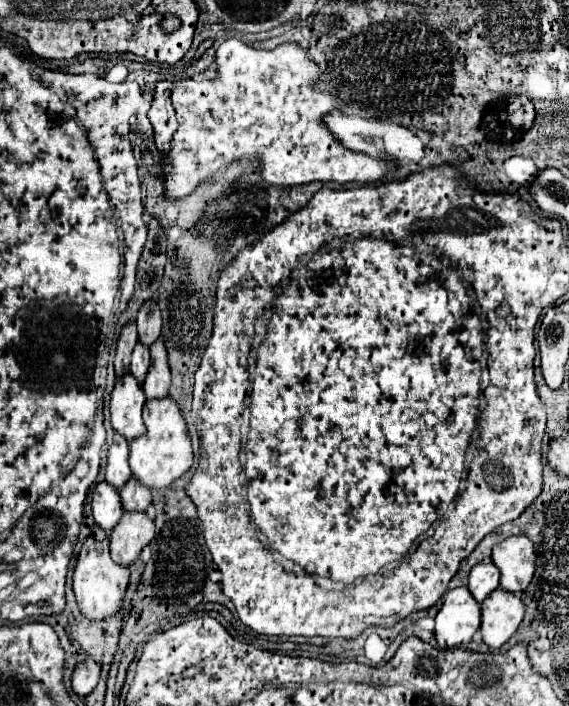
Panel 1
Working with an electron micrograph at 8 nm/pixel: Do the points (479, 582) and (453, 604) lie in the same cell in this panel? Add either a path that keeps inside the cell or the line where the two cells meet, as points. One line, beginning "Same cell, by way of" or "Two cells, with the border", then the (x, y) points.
Two cells, with the border (467, 586), (468, 590), (470, 590), (470, 592), (474, 595), (474, 598), (479, 603), (481, 603)

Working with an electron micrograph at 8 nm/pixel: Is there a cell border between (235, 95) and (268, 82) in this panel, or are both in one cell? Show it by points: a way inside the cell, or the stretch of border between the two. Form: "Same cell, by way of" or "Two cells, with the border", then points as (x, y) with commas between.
Same cell, by way of (233, 89), (236, 79), (263, 89)

